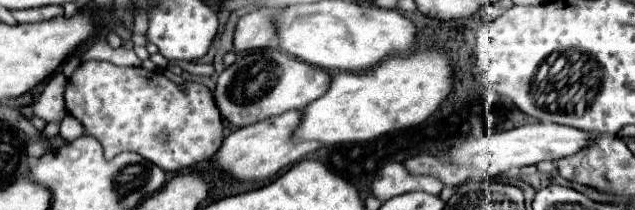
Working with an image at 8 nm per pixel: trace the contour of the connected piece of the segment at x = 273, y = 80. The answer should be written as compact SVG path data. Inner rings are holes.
M268 48L264 52L248 52L226 68L218 76L214 102L222 118L240 128L272 116L280 116L288 110L302 110L318 96L322 96L328 90L328 84L330 76L322 68L296 60L282 50Z

